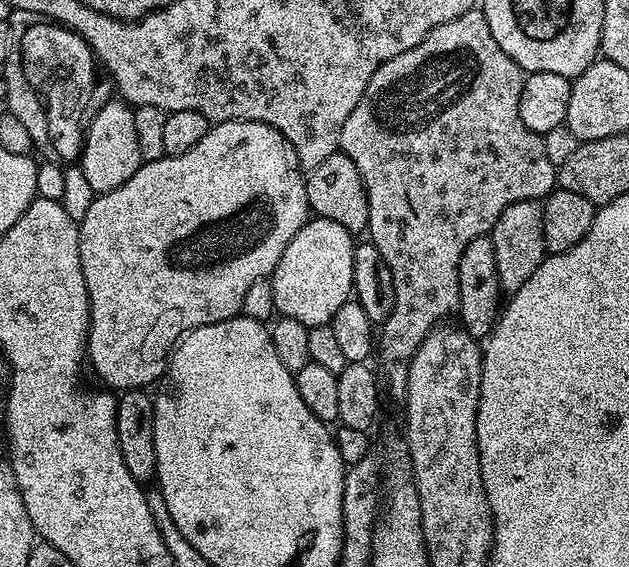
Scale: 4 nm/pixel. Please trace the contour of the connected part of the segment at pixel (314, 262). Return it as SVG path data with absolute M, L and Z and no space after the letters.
M308 218L307 223L289 241L275 272L269 276L276 312L284 319L301 321L307 328L328 325L333 313L353 295L353 253L356 240L337 221Z

